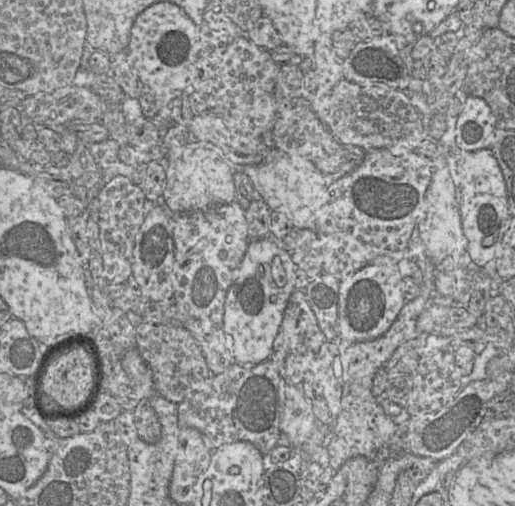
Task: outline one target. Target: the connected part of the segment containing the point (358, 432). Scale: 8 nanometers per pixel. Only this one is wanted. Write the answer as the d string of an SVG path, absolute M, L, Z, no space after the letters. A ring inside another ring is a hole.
M419 254L412 260L420 266L423 272L423 281L420 285L420 292L414 299L405 302L389 329L383 335L375 339L352 343L340 342L340 362L342 365L341 405L336 420L328 431L328 439L325 446L329 457L329 466L334 471L337 471L347 460L353 457L362 456L371 458L378 450L388 444L397 429L398 421L385 414L379 405L378 398L373 396L371 387L375 373L389 361L394 351L405 341L418 336L416 331L417 319L426 306L432 302L432 297L435 294L438 294L435 289L436 269L431 260L426 254Z

